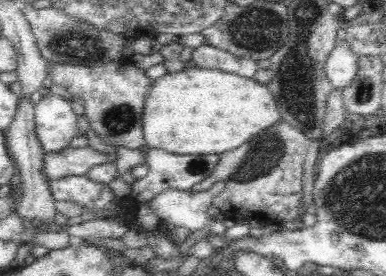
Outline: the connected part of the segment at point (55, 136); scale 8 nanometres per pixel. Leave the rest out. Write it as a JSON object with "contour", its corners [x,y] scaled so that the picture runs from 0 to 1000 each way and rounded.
{"contour":[[[137,326],[91,384],[91,489],[117,554],[142,554],[184,529],[199,464],[199,420],[174,344]]]}

